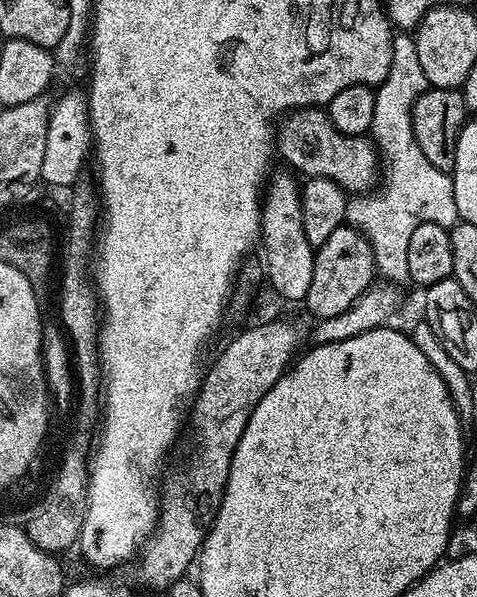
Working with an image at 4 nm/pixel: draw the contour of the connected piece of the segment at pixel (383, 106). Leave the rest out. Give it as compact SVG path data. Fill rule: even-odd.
M407 31L396 32L389 75L375 89L373 123L369 134L383 164L381 184L370 195L348 200L346 219L346 224L365 235L375 260L375 272L387 283L408 280L409 238L417 227L421 227L421 223L450 227L460 220L457 199L453 199L450 173L433 167L433 163L425 159L413 131L413 103L428 88L414 36Z

